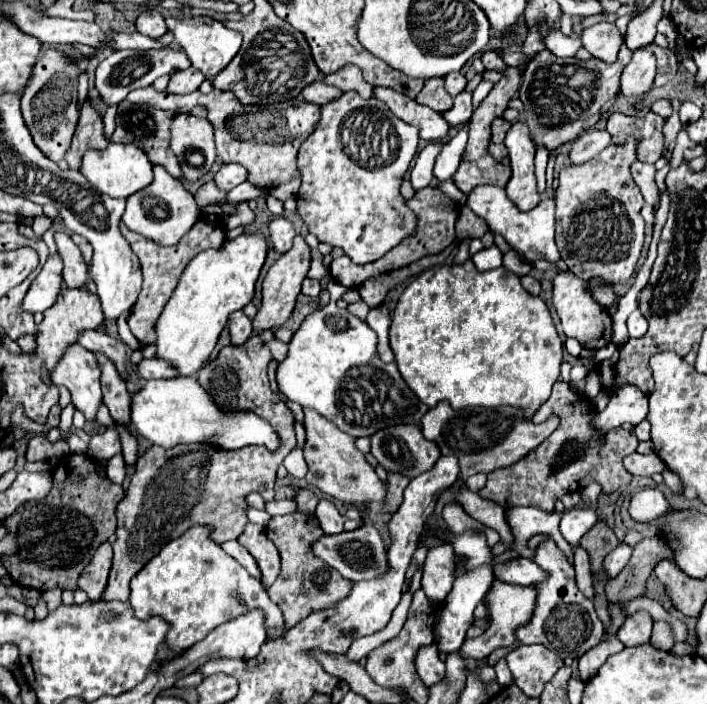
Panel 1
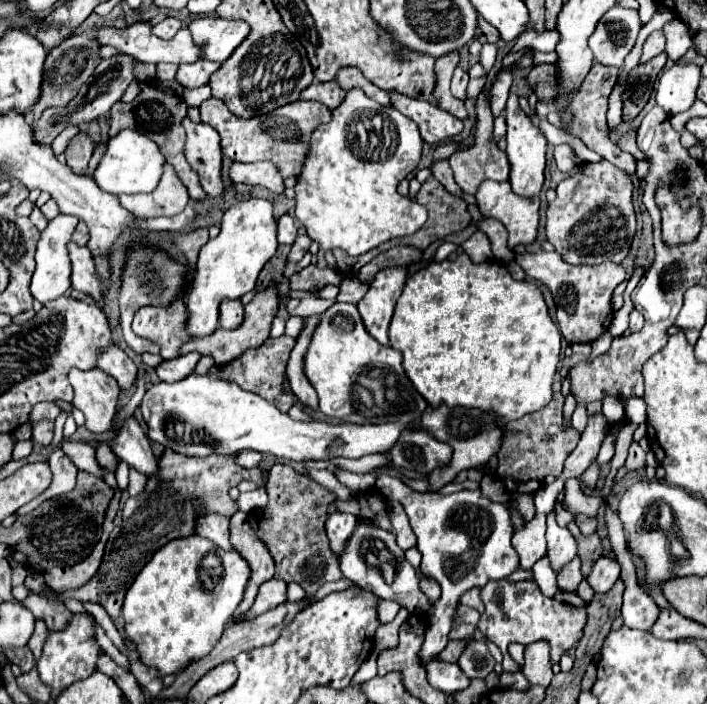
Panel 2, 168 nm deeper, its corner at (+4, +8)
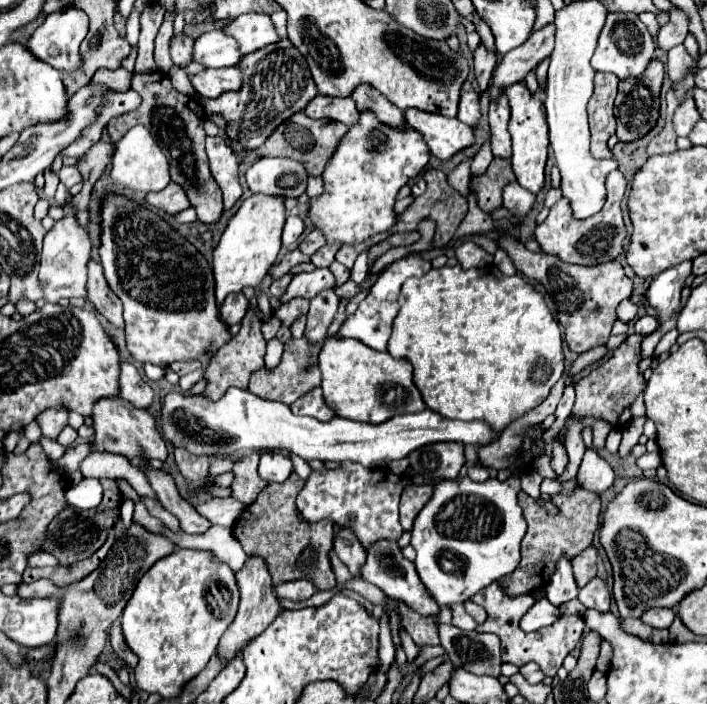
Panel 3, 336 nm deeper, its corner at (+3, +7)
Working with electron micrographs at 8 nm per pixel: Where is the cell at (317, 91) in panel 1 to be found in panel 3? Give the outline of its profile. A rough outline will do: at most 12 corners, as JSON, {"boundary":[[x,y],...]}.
{"boundary":[[318,94],[304,112],[314,120],[356,126],[352,98]]}

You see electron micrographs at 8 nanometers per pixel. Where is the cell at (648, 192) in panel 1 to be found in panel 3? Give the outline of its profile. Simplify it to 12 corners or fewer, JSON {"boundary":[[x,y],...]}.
{"boundary":[[596,72],[588,102],[590,152],[612,158],[618,78]]}

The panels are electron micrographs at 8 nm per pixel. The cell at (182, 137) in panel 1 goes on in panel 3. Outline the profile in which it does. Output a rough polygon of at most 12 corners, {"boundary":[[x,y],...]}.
{"boundary":[[222,136],[206,138],[212,176],[230,210],[242,196],[238,156]]}

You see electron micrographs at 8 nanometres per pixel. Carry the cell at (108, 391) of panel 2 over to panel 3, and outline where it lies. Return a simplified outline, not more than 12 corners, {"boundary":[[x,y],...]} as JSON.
{"boundary":[[122,398],[94,406],[94,452],[168,458],[156,420]]}

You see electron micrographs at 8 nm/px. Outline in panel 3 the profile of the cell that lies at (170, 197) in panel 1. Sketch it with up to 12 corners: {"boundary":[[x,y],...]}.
{"boundary":[[170,182],[146,196],[150,206],[172,216],[190,206],[184,190]]}

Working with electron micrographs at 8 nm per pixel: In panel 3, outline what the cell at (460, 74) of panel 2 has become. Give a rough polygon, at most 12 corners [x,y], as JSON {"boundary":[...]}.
{"boundary":[[462,86],[458,120],[470,128],[478,126],[480,94]]}

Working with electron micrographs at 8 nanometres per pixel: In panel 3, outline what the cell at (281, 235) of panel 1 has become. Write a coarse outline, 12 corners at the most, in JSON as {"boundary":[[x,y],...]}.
{"boundary":[[290,214],[286,218],[284,248],[292,248],[304,232],[304,222]]}

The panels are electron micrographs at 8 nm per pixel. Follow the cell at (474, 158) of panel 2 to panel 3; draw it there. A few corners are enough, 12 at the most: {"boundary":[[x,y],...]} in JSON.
{"boundary":[[494,158],[488,172],[472,182],[478,206],[502,206],[502,190],[514,182],[512,164]]}

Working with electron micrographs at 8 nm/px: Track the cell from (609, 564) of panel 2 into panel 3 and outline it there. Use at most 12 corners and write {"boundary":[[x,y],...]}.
{"boundary":[[600,578],[580,590],[586,608],[608,612],[610,594]]}

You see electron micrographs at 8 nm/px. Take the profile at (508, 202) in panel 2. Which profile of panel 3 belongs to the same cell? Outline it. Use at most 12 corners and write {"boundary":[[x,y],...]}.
{"boundary":[[518,182],[504,188],[504,208],[514,216],[532,210],[534,194]]}

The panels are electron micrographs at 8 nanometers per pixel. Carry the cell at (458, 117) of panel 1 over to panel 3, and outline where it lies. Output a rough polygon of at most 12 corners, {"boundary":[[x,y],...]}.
{"boundary":[[480,44],[474,52],[474,72],[482,92],[488,90],[496,52]]}

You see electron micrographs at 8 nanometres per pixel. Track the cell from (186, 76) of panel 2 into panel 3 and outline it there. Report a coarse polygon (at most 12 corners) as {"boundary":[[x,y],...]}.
{"boundary":[[206,68],[192,76],[204,98],[240,90],[238,68]]}

